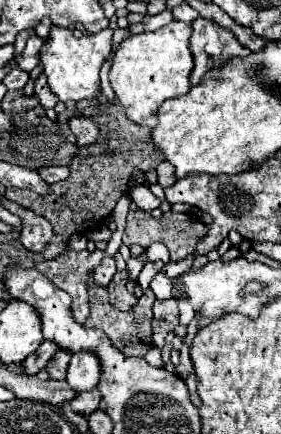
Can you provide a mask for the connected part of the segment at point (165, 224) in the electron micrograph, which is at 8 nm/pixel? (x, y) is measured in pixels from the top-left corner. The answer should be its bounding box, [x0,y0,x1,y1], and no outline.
[123,210,207,262]

